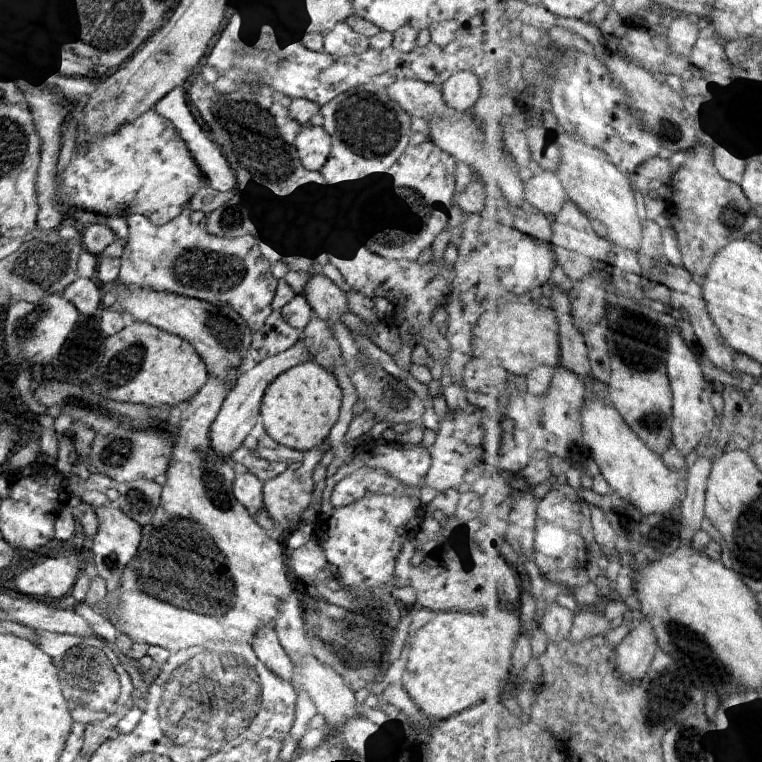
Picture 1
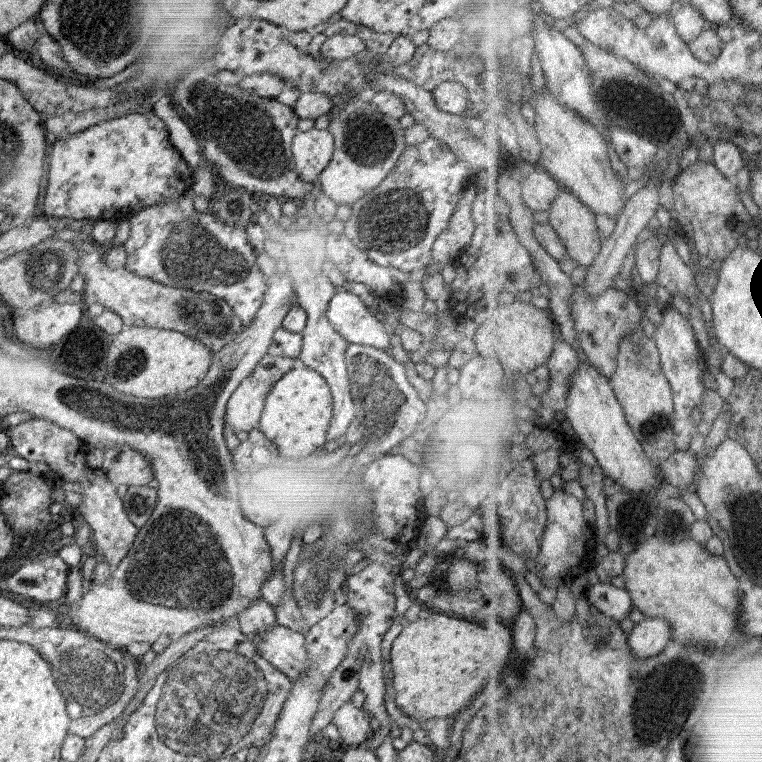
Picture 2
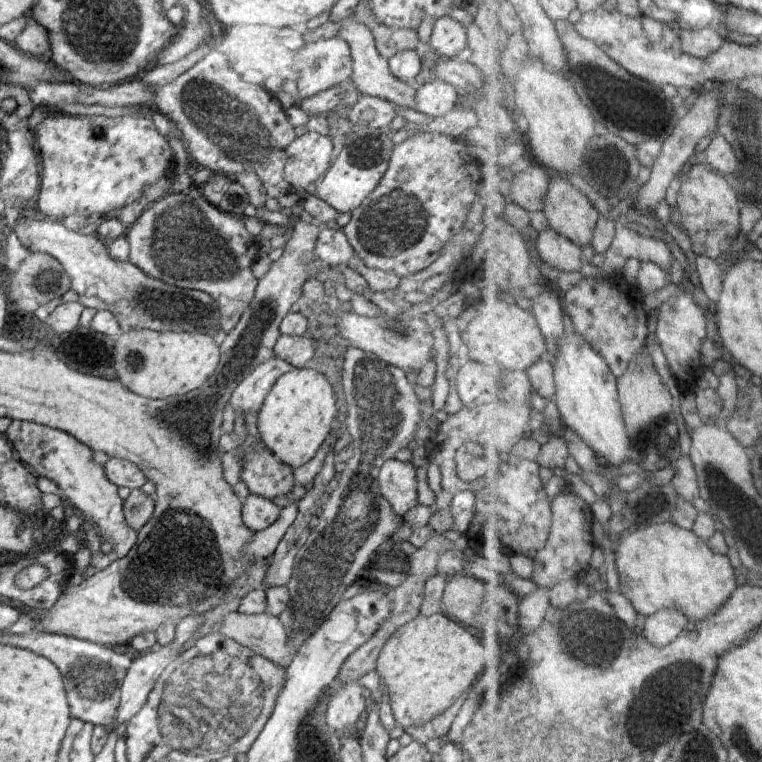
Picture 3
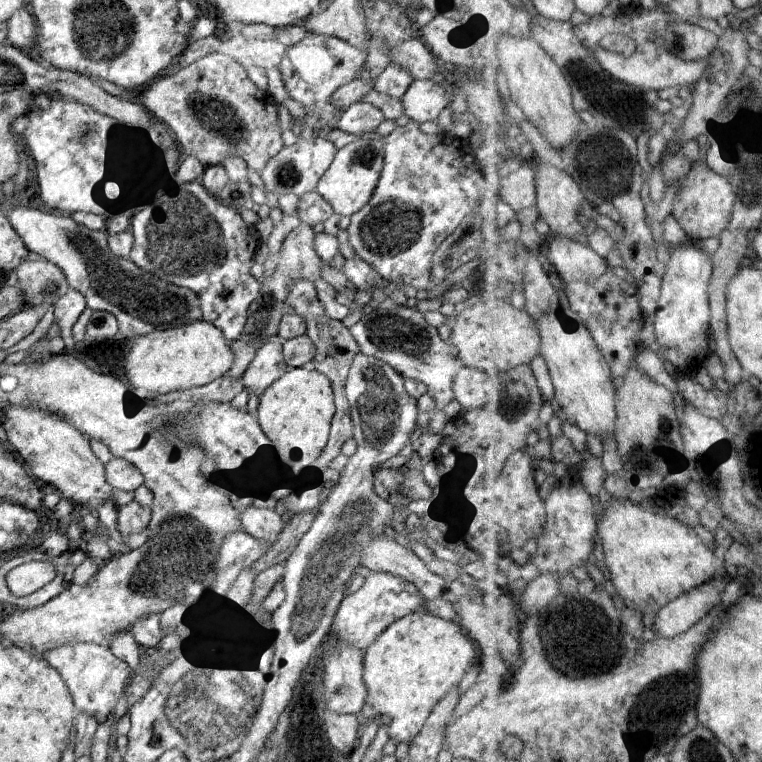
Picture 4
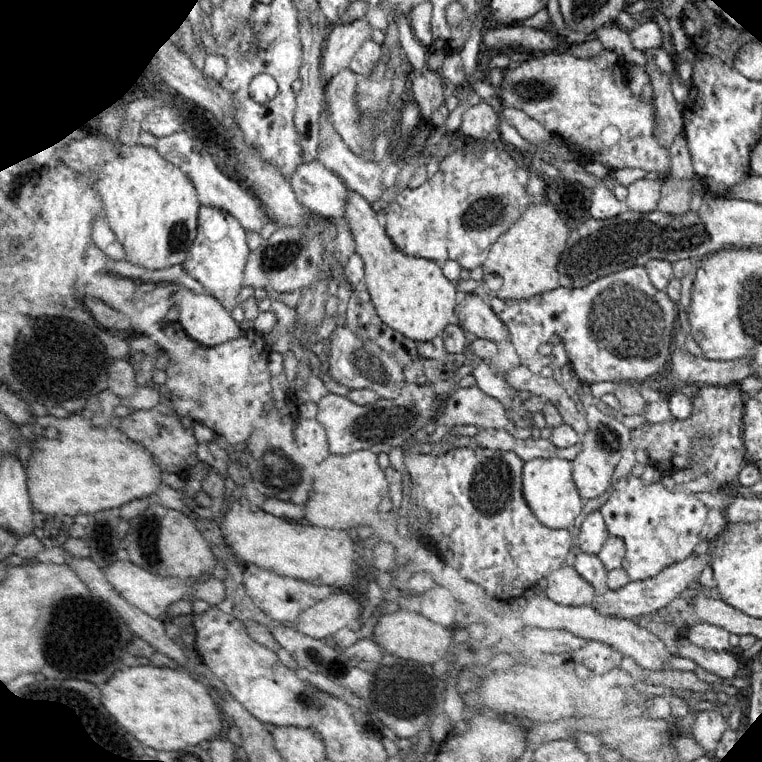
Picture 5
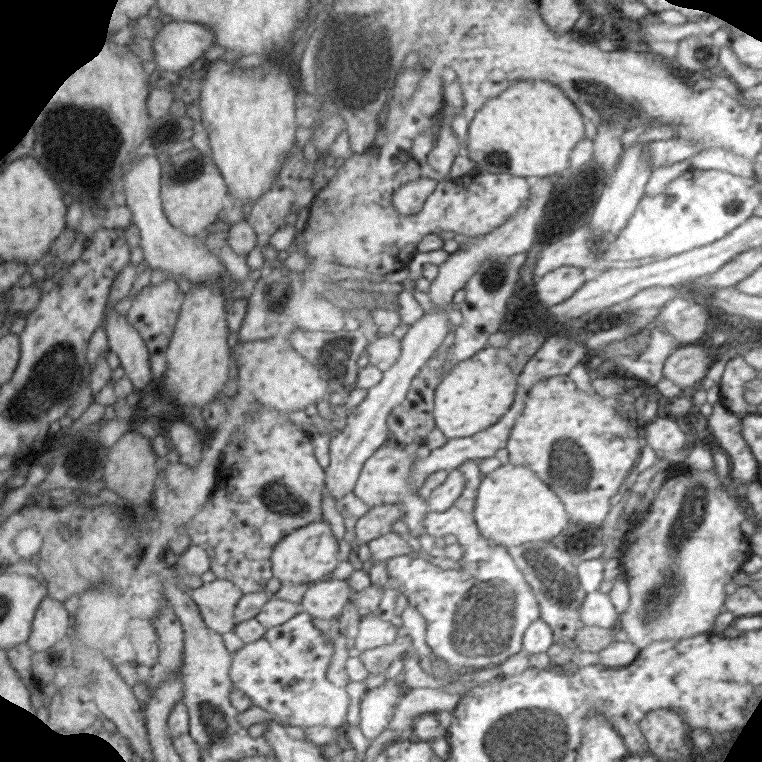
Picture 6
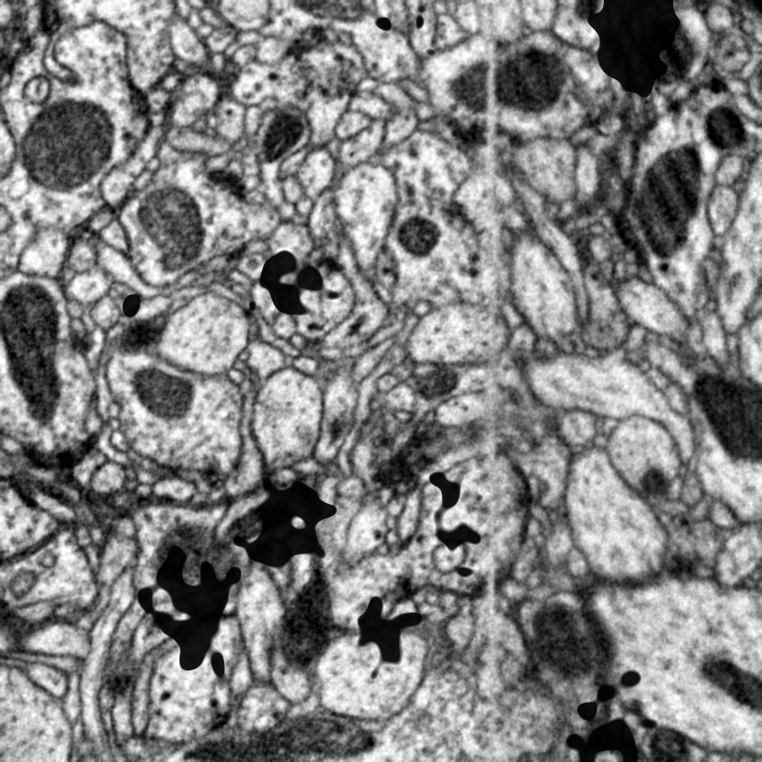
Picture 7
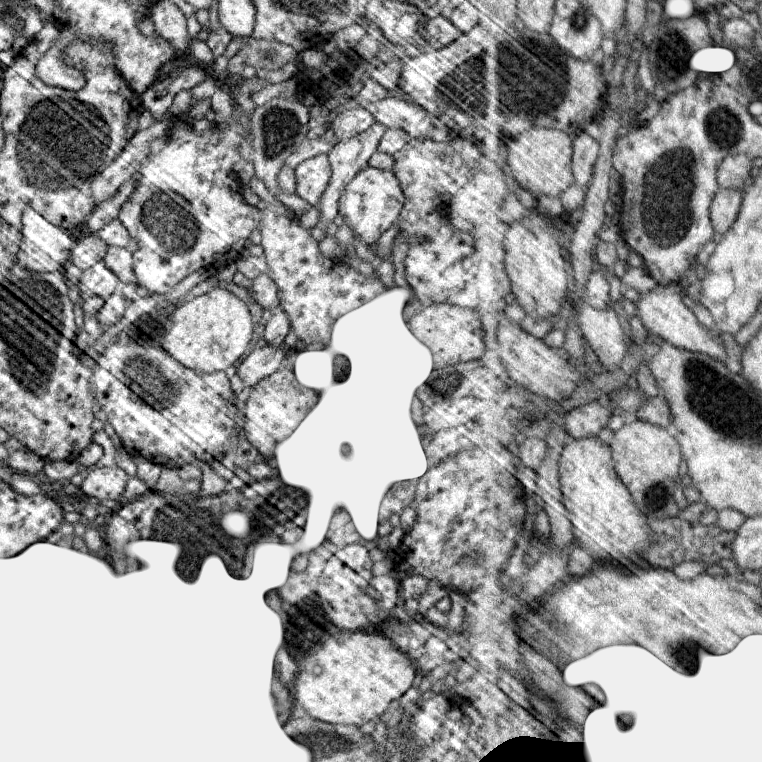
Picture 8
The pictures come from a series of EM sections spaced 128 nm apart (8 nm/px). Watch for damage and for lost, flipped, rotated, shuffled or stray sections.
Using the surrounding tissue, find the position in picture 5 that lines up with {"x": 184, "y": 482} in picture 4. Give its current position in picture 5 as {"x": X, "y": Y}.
{"x": 432, "y": 166}

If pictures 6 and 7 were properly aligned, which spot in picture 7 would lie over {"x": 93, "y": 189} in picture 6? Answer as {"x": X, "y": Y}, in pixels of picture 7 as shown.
{"x": 727, "y": 401}

